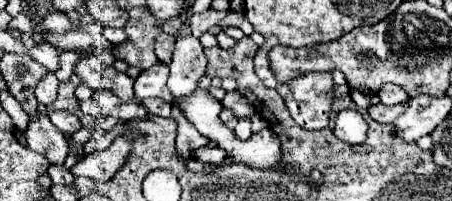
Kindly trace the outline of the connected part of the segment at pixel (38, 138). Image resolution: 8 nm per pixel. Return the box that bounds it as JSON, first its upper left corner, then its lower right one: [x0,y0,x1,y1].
[26,113,68,163]

